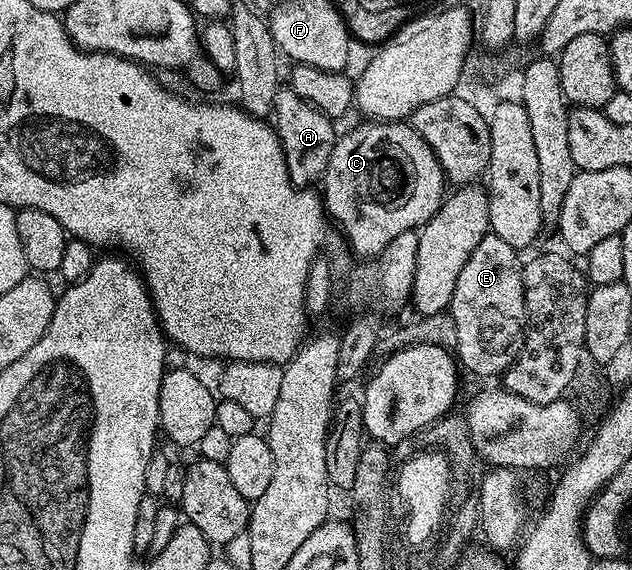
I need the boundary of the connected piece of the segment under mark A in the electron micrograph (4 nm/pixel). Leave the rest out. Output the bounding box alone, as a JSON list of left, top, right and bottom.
[272,89,338,189]

